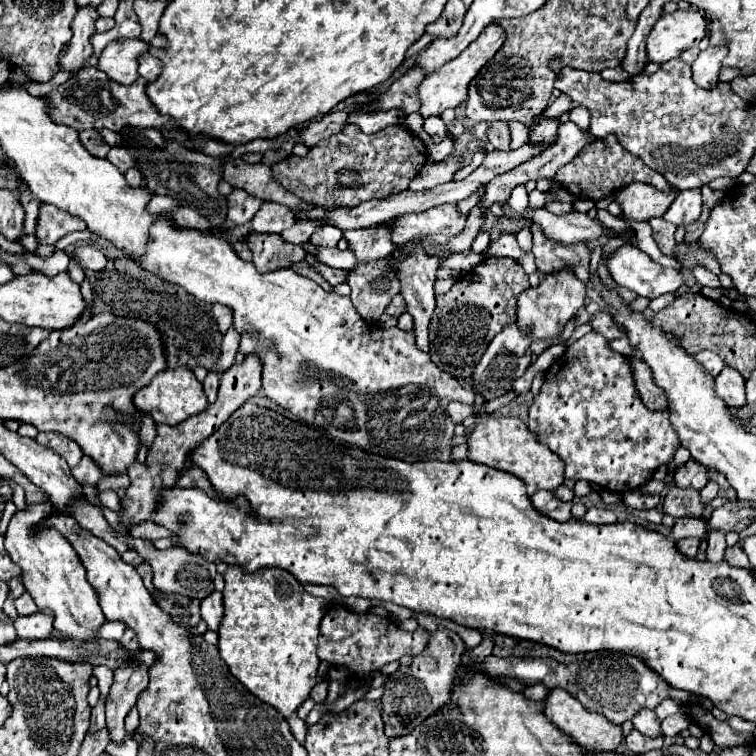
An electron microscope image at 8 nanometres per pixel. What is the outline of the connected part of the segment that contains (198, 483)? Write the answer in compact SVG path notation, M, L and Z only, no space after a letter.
M195 467L195 469L183 469L183 475L177 479L177 485L179 487L199 487L199 489L203 489L203 491L207 491L207 495L215 495L215 491L211 491L211 483L209 483L209 479L207 479L207 475L199 469L199 467Z

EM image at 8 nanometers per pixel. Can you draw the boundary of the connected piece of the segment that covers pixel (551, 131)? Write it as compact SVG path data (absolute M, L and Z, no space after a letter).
M543 115L539 117L539 123L529 131L531 133L531 145L541 145L547 149L547 143L557 139L557 127L559 123L555 119L545 119Z

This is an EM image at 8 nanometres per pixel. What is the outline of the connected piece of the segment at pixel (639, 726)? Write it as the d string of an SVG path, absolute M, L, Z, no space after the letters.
M643 709L639 711L635 717L633 717L633 725L637 731L641 731L643 735L647 737L661 737L663 731L661 731L661 721L657 719L657 715L649 709Z

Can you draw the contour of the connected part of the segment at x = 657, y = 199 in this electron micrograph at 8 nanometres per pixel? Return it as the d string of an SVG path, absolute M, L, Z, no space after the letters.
M631 183L631 185L627 185L627 187L623 187L623 189L619 189L615 193L615 201L623 207L623 213L629 219L649 221L651 217L661 217L667 211L667 207L675 201L675 195L677 195L677 191L673 187L669 191L659 191L659 189L655 189L655 187L647 185L647 183Z

